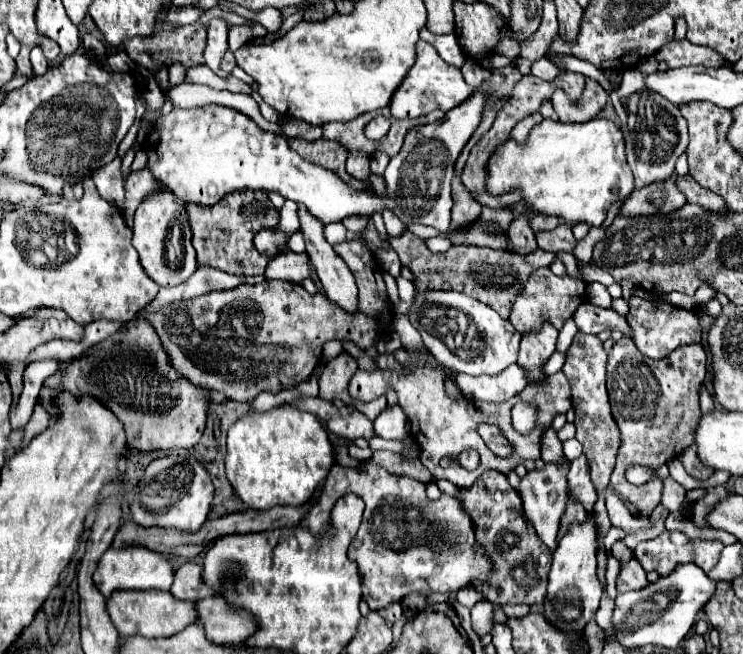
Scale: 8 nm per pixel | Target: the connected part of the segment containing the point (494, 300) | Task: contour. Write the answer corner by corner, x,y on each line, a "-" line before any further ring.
453,245
447,253
431,255
425,261
421,257
417,257
417,259
409,261
407,267
413,271
415,287
419,291
421,289
461,291
465,295
471,295
471,297
483,301
485,305
495,309
503,319
509,319
511,305
513,305
517,293
521,293
529,275
539,267
549,267
553,259
555,259
555,255
545,253
541,249
523,257
523,255
515,255
509,251
495,251
495,249
487,249
487,247

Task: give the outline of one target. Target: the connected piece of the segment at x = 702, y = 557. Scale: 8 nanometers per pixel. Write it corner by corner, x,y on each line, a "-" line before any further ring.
694,539
691,541
691,545
695,547
697,551
697,565
703,569
705,573
708,573
715,567
715,563
718,563
720,554
724,548
723,543
717,540
699,540

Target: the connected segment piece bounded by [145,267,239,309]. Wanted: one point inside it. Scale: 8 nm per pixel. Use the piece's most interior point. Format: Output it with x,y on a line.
205,279

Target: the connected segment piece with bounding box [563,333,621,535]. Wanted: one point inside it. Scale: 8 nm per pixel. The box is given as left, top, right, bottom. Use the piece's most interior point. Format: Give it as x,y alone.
597,431

